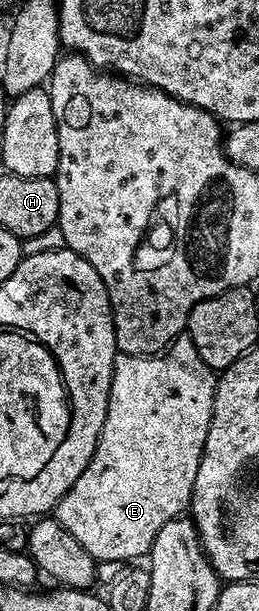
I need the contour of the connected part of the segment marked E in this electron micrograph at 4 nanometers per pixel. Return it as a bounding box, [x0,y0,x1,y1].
[56,336,217,564]

